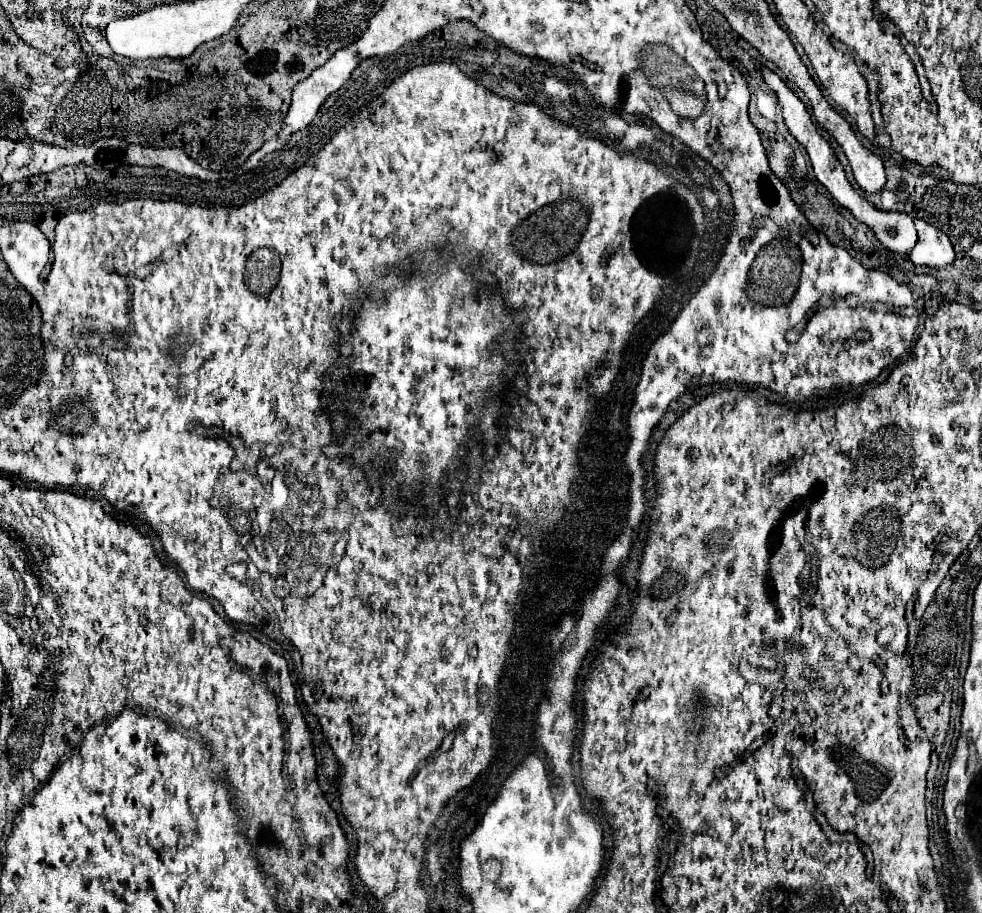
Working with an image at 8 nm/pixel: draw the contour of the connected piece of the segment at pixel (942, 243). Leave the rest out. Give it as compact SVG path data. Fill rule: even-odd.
M916 219L916 231L918 231L918 243L914 251L910 251L908 255L914 265L948 267L954 263L956 253L946 233L942 233L940 229L922 219Z

